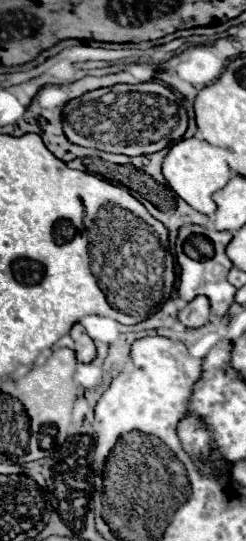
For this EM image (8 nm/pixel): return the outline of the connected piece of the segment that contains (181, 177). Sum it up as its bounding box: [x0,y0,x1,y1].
[162,129,230,216]

